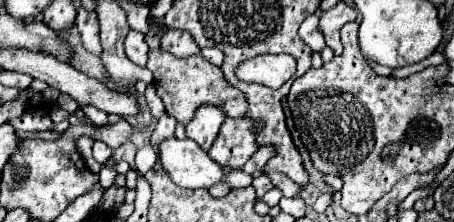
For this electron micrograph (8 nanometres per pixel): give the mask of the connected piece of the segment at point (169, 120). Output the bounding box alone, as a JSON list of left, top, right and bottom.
[151,113,177,153]

